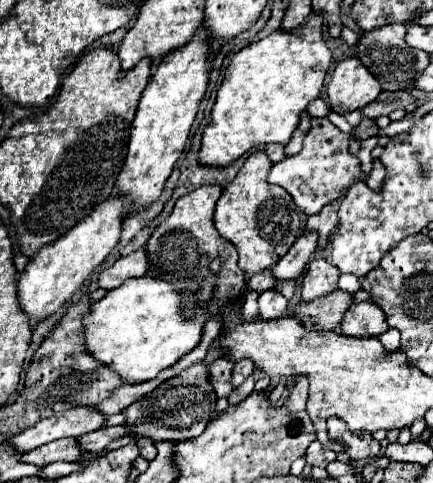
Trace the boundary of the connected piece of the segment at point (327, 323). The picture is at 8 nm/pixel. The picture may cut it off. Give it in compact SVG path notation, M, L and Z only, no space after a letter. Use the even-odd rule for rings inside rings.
M335 289L333 293L319 297L311 303L299 303L295 307L295 317L303 319L309 327L323 327L323 329L335 329L347 307L353 303L353 295L345 293L343 289Z

